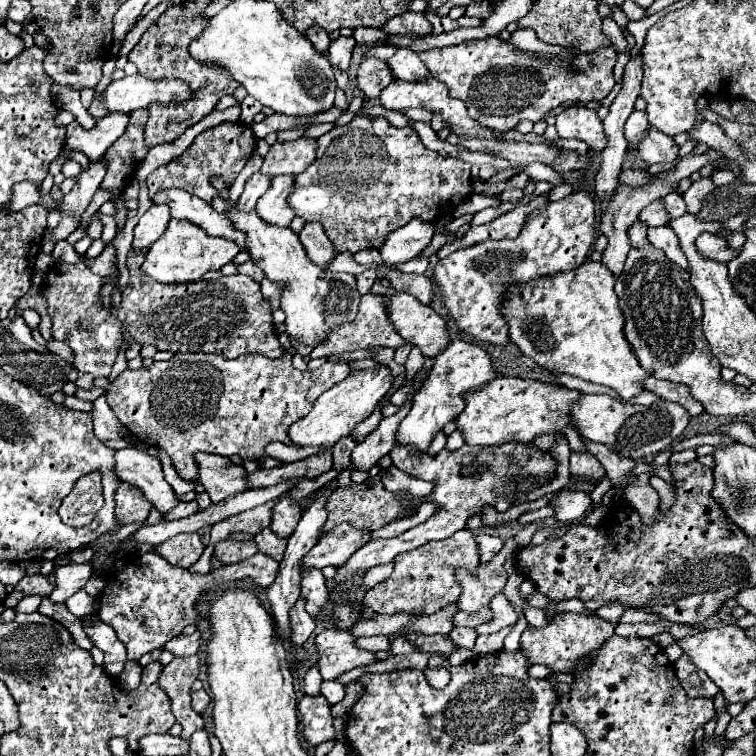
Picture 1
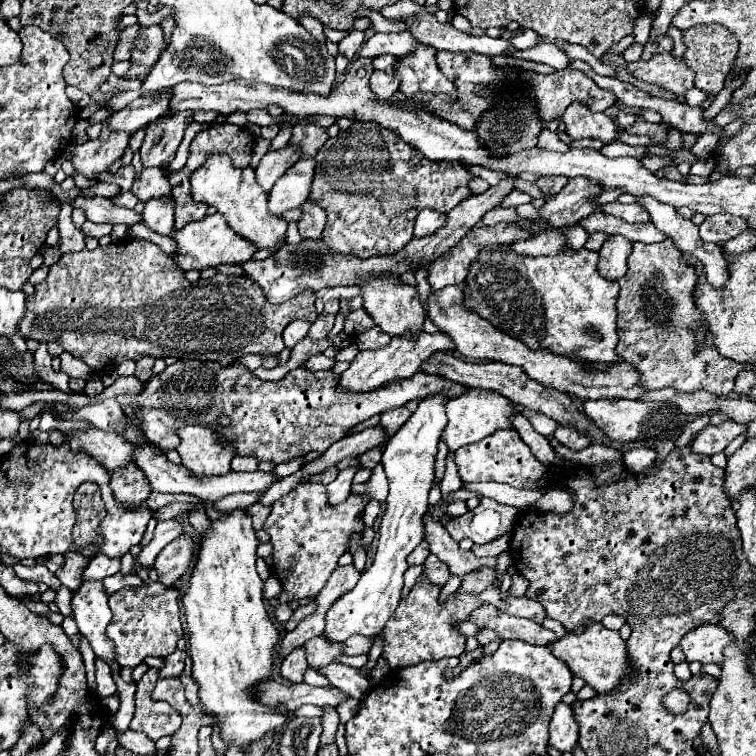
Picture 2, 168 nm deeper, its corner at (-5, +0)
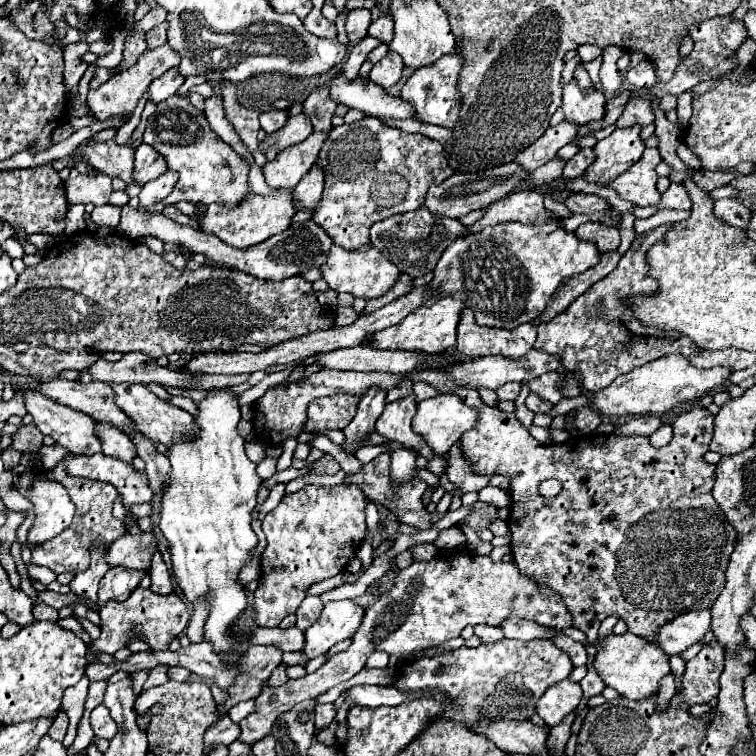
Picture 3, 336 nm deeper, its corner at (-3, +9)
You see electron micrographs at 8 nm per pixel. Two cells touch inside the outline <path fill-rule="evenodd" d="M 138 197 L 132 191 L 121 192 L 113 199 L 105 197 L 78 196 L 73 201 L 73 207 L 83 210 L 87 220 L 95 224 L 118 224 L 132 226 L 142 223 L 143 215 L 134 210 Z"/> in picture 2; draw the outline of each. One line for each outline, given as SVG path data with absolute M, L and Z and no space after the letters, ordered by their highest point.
M132 191L121 192L121 194L111 199L112 203L119 207L126 207L126 209L134 209L138 203L138 197Z
M78 196L73 201L73 207L83 210L87 220L95 224L118 224L132 226L142 223L143 215L136 213L134 209L126 209L112 203L111 199L105 197Z

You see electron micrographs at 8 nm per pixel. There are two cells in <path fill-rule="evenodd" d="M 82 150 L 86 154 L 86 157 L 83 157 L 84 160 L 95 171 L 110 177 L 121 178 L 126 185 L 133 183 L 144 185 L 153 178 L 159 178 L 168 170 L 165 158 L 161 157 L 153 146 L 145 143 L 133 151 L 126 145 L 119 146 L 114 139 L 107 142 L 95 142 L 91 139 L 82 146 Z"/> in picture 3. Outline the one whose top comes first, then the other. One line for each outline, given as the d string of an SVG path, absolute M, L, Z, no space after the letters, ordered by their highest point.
M91 139L82 146L82 150L86 154L84 160L95 171L121 178L126 185L133 184L135 151L131 147L119 146L114 139L107 142L95 142Z
M142 143L135 151L133 170L133 183L144 185L152 181L153 178L159 178L168 170L168 164L165 158L157 153L153 146Z

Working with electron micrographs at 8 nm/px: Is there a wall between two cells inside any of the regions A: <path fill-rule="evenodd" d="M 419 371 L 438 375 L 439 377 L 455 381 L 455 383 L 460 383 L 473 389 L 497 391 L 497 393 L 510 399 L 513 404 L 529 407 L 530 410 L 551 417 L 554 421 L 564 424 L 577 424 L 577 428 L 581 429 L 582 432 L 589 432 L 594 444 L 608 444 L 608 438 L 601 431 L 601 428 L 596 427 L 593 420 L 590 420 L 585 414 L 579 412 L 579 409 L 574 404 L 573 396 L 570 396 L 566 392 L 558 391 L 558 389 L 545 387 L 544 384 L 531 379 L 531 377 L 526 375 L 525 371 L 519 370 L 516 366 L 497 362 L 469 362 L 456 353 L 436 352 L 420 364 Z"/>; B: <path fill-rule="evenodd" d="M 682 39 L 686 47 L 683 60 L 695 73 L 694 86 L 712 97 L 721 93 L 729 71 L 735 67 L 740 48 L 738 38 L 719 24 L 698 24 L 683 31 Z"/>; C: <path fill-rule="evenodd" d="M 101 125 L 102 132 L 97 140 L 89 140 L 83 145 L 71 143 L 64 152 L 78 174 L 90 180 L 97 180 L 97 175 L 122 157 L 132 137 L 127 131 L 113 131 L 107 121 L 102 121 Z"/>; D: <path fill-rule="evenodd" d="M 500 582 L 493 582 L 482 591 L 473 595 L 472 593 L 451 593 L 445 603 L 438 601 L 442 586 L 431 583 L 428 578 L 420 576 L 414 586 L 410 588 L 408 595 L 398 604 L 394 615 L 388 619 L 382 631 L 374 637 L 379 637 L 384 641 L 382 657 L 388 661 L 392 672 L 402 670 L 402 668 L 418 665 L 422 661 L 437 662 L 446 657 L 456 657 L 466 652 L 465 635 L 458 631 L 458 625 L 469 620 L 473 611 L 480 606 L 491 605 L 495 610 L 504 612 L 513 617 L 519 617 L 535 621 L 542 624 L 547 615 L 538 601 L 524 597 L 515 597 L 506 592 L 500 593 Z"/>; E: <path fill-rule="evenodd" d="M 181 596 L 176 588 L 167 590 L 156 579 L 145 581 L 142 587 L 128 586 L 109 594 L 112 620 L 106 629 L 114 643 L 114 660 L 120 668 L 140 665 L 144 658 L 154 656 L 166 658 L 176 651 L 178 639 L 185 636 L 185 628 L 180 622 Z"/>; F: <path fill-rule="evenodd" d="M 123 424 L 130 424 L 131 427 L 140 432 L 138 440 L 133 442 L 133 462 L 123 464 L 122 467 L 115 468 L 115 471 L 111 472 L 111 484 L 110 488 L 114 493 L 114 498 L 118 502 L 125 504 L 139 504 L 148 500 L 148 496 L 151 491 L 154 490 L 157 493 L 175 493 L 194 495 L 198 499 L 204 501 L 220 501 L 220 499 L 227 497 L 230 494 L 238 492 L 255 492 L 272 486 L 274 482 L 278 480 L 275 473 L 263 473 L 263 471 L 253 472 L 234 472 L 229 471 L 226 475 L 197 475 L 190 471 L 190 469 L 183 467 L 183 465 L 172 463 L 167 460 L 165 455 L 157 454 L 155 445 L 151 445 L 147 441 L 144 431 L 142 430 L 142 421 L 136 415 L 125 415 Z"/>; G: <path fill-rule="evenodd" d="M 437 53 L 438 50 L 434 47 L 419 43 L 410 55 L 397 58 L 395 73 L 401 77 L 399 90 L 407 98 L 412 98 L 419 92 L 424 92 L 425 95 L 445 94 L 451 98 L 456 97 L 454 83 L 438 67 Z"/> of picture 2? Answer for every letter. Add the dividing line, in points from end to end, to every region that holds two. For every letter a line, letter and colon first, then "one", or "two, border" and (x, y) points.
A: one
B: one
C: one
D: one
E: one
F: two, border (133, 461), (143, 475), (152, 489)
G: one

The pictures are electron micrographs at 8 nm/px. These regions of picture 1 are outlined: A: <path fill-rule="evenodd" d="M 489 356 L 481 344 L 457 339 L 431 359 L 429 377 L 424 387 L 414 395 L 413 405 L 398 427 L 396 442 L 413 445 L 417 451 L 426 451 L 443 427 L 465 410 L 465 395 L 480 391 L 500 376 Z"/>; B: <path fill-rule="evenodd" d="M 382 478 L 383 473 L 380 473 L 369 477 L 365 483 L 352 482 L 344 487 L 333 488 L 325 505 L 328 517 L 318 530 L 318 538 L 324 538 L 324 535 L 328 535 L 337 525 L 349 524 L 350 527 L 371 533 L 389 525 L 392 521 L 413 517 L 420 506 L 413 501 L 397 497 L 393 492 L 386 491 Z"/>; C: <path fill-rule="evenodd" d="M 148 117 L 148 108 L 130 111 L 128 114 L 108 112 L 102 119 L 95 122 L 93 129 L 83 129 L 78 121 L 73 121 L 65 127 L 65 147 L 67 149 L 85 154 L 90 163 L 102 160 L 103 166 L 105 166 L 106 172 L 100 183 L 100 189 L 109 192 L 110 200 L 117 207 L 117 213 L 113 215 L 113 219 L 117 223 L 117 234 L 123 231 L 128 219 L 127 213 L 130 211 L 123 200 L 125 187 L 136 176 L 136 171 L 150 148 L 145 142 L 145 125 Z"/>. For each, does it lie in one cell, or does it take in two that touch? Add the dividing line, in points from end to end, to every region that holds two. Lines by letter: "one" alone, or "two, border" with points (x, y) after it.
A: one
B: one
C: two, border (128, 114), (126, 127), (104, 151), (101, 156), (102, 159)

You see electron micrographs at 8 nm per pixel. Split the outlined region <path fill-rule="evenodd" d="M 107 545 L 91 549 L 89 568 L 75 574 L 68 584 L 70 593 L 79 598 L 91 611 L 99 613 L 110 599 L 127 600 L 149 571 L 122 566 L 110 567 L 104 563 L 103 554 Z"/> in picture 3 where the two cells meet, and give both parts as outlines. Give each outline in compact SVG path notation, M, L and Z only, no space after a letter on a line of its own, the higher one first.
M103 545L91 549L89 568L75 574L74 579L68 584L70 593L76 595L79 602L97 603L100 582L110 569L103 560L106 547L107 545Z
M122 566L110 567L100 582L99 591L97 591L97 603L85 602L85 606L90 611L99 613L99 610L110 599L117 600L117 602L127 600L132 590L138 587L148 573L147 570L128 569Z

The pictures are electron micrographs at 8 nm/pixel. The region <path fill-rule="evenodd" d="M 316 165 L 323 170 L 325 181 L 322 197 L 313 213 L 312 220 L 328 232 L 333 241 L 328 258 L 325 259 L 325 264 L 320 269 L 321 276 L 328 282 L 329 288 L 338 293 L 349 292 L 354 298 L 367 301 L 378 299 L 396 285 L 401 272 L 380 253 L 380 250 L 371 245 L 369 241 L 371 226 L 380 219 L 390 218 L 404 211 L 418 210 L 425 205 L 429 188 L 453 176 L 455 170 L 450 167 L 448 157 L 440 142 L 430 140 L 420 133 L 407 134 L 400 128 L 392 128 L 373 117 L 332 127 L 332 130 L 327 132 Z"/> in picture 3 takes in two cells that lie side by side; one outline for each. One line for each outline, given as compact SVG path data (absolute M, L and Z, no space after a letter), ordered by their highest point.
M373 117L332 127L316 165L323 170L325 181L312 220L328 232L333 243L347 250L371 245L369 230L373 223L404 211L418 210L425 205L429 188L455 174L440 142L420 133L407 134Z
M333 243L328 258L320 270L330 289L338 293L349 292L354 298L367 301L384 296L396 285L401 274L374 245L365 245L359 250L347 250L339 246L339 243Z

